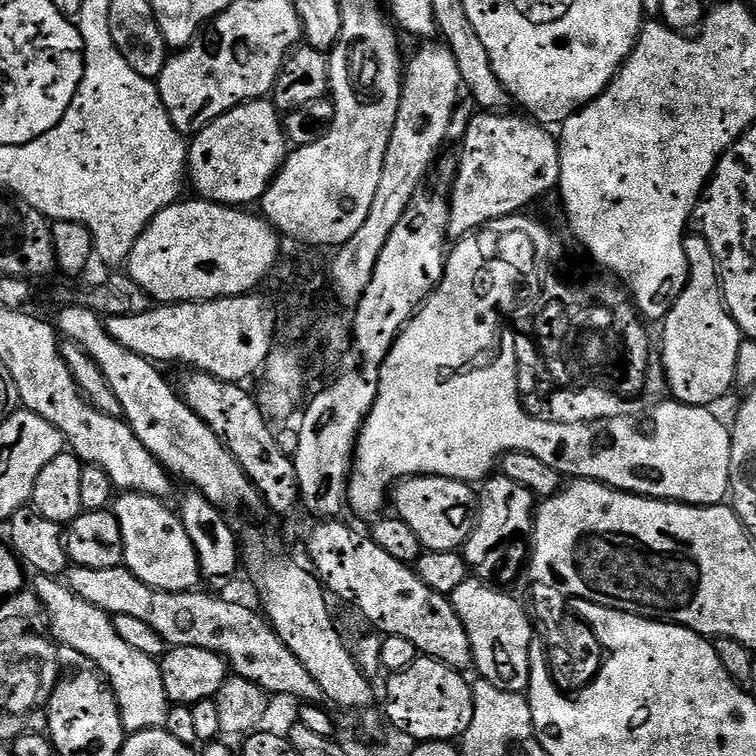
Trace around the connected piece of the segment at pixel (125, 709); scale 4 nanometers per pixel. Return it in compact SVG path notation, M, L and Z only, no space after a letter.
M37 575L35 579L34 591L44 605L47 623L50 625L50 632L51 628L53 632L51 635L61 645L64 643L66 647L81 652L88 659L85 661L91 662L103 672L120 707L125 733L163 728L170 705L162 686L159 663L153 657L134 650L134 646L126 646L126 642L118 638L118 630L114 630L113 617L98 610L98 606L90 606L90 602L78 598L68 589L67 583L41 575Z

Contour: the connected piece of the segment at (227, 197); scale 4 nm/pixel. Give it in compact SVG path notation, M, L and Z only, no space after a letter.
M261 98L259 100L250 100L245 103L239 104L236 108L231 108L226 114L222 114L214 122L210 122L203 130L196 133L194 139L191 141L188 149L188 170L186 173L187 179L192 180L192 188L197 197L203 198L214 204L223 204L225 206L252 206L255 202L263 201L266 190L272 184L272 180L276 177L277 172L284 167L284 161L288 159L290 151L290 141L285 133L282 123L281 113L276 111L276 105L272 103L271 99Z

